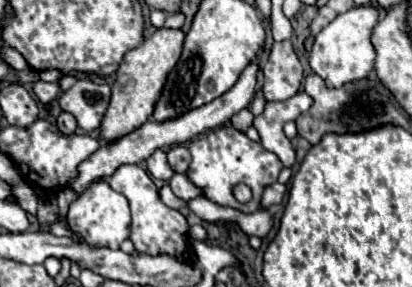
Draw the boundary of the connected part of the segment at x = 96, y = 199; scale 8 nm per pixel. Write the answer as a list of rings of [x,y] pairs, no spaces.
[[[106,180],[92,184],[78,200],[70,204],[68,210],[68,226],[72,232],[80,234],[84,242],[92,246],[110,246],[120,248],[120,244],[130,236],[130,208],[122,194],[110,188]]]

